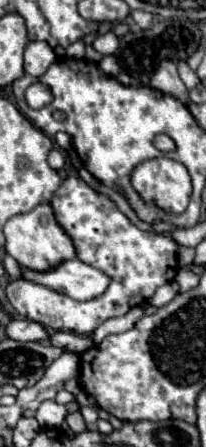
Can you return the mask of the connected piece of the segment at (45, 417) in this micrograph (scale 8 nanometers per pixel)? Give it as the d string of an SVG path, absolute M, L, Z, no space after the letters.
M45 401L37 409L37 421L39 421L39 425L43 429L45 427L61 427L61 423L65 421L65 415L69 411L75 411L75 409L79 409L75 403L71 403L71 405L59 405L55 401Z

